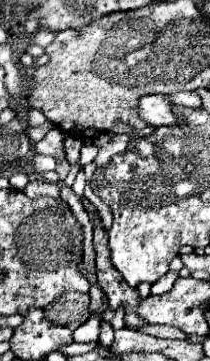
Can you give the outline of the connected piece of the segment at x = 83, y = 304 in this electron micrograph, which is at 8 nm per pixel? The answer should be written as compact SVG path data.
M65 291L57 301L45 307L45 319L53 325L65 325L71 331L89 319L89 295L77 291Z

